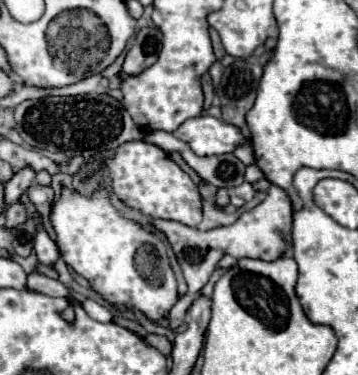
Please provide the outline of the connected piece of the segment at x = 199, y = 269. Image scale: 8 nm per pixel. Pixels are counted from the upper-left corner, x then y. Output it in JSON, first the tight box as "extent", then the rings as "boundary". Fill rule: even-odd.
{"extent":[153,185,293,331],"boundary":[[[271,185],[267,189],[267,197],[257,207],[243,211],[241,217],[233,225],[227,225],[227,227],[217,227],[211,231],[199,231],[195,227],[187,227],[187,225],[181,225],[177,221],[155,219],[153,225],[157,229],[161,229],[167,235],[167,239],[171,241],[171,247],[173,247],[175,255],[179,257],[179,265],[183,269],[183,275],[185,275],[185,281],[189,287],[187,293],[171,307],[171,311],[167,315],[169,327],[175,331],[179,325],[183,325],[183,317],[185,317],[187,309],[191,307],[195,297],[201,293],[201,289],[209,281],[211,273],[215,271],[215,267],[223,255],[231,255],[235,259],[253,257],[253,259],[263,259],[263,261],[275,261],[279,257],[283,257],[283,253],[287,249],[285,237],[291,231],[291,215],[293,215],[293,207],[291,207],[289,195],[281,187]]]}

